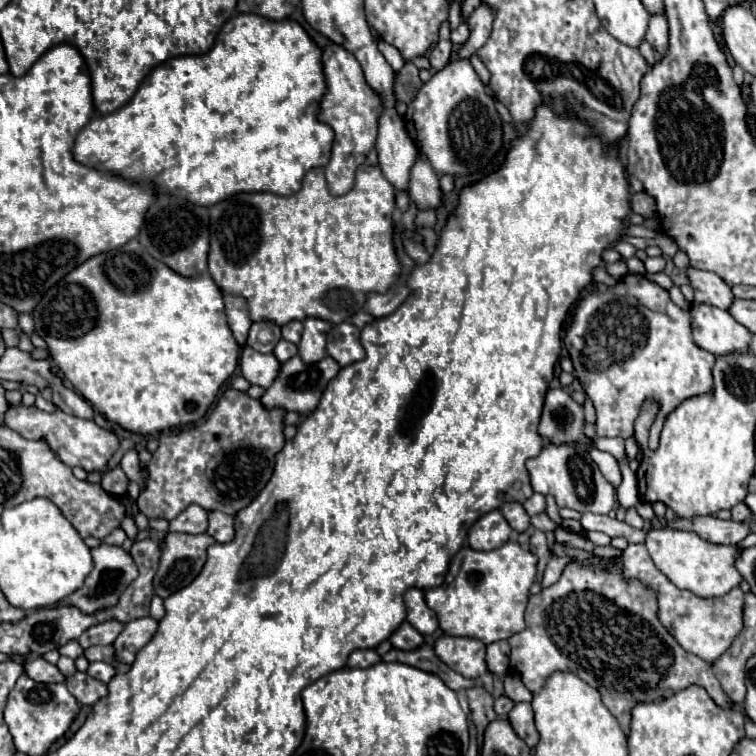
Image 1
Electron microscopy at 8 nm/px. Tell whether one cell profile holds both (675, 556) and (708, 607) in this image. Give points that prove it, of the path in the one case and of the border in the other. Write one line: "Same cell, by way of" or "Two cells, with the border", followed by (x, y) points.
Two cells, with the border (644, 544), (655, 566), (677, 588), (690, 590), (701, 598), (718, 598), (725, 596), (733, 588), (739, 587)

